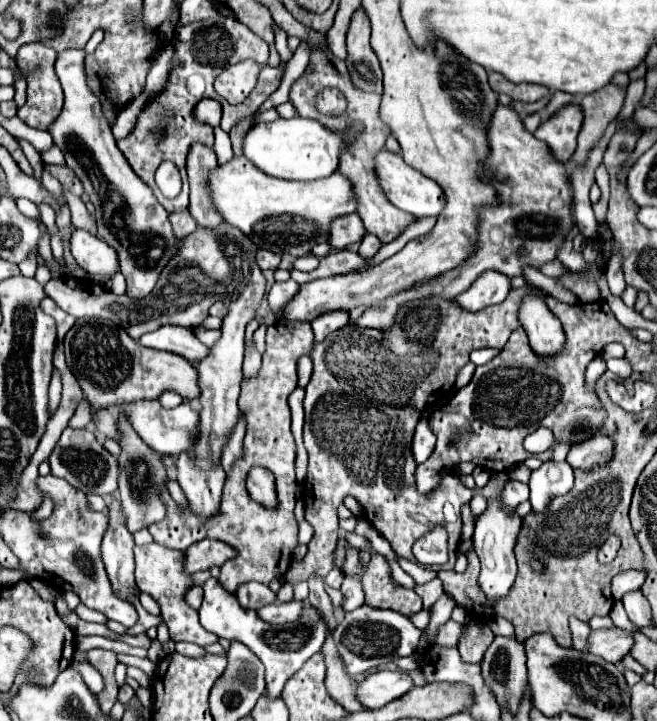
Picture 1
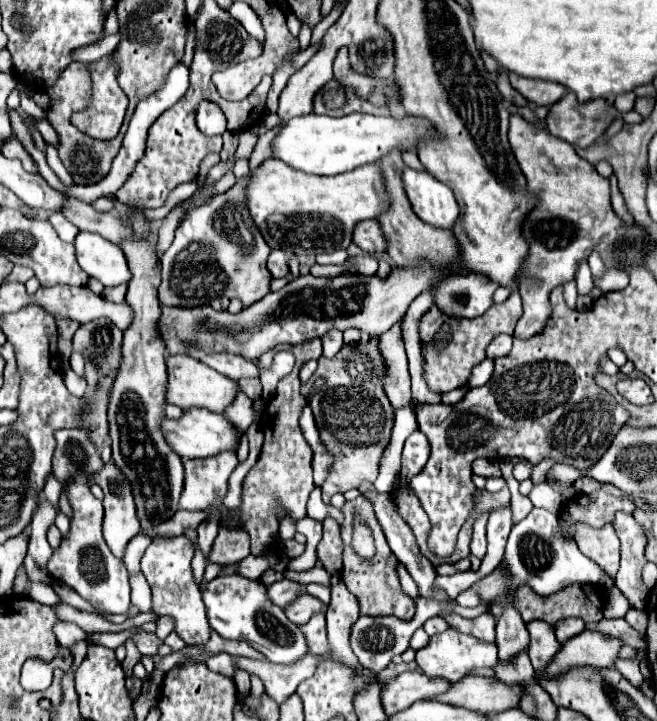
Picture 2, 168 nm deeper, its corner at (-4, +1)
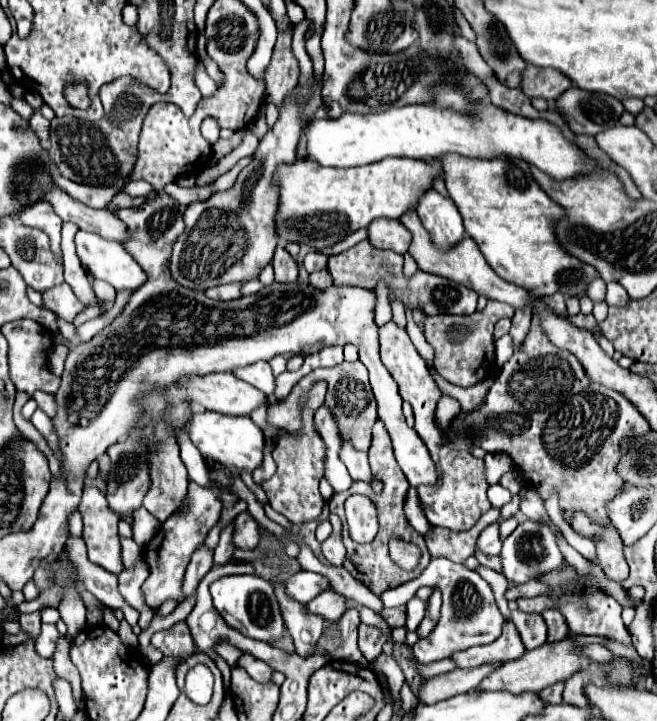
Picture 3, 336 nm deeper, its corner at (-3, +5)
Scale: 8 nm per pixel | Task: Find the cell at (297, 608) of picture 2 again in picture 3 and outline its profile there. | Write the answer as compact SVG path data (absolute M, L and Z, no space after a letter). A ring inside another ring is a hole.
M327 590L327 592L321 592L315 600L311 600L309 604L309 610L323 616L325 620L339 620L339 616L343 616L343 612L347 610L347 604L345 604L345 596L343 594L337 594L335 590Z

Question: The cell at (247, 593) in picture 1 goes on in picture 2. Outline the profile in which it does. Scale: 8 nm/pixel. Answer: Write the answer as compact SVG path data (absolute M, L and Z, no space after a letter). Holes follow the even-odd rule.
M280 580L280 582L274 582L270 586L266 586L266 596L268 600L272 600L272 604L284 608L286 604L290 604L298 594L300 594L302 586L292 582L292 580Z

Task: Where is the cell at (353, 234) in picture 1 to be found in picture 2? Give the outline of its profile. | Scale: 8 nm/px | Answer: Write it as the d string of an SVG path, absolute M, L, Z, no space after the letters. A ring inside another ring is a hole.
M364 220L356 224L356 230L352 232L352 242L370 254L386 250L386 242L384 242L380 224L376 220Z

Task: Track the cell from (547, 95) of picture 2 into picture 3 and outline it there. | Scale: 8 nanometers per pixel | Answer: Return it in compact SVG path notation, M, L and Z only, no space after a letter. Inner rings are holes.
M527 66L523 72L523 82L521 82L521 90L525 92L525 96L529 98L543 98L547 102L555 102L567 88L571 88L571 80L567 80L567 76L563 76L559 70L553 68L535 68L535 66Z

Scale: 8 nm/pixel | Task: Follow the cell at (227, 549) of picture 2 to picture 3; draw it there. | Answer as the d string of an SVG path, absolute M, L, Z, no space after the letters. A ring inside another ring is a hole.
M241 512L235 518L233 542L239 544L239 548L243 548L243 550L253 550L253 548L257 548L259 540L261 540L261 532L259 532L257 520L249 512Z

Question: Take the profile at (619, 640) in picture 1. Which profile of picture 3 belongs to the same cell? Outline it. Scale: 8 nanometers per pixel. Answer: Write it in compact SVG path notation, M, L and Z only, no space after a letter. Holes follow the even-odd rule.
M571 640L543 644L531 652L525 652L519 660L511 660L507 664L503 664L499 670L495 670L491 676L487 676L479 688L481 690L507 690L513 694L521 694L525 690L541 692L543 688L547 688L555 682L565 682L577 670L583 670L583 658L575 652L575 648L579 648L579 646L573 644Z

